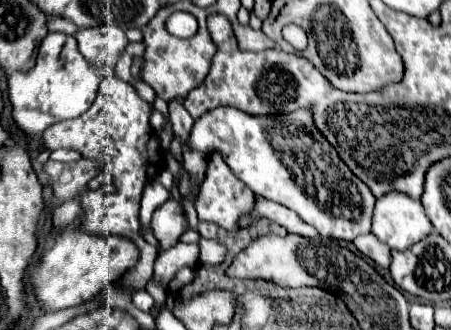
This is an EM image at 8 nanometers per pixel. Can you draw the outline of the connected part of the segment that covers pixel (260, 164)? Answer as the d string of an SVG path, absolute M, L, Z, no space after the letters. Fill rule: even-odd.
M217 107L193 123L187 143L189 143L189 149L201 151L206 155L211 151L219 151L223 159L227 161L227 165L231 167L231 171L235 173L235 177L241 179L247 187L251 187L255 195L293 209L303 221L313 225L321 237L353 241L357 235L371 233L371 215L375 205L373 193L361 179L357 179L349 171L349 167L339 159L337 151L323 139L323 135L317 131L311 119L311 113L307 109L299 109L289 115L253 117L235 107ZM319 179L327 179L325 201L315 201Z

